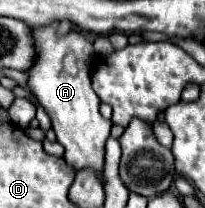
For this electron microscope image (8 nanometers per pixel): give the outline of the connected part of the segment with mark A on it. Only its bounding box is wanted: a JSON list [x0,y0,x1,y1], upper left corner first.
[28,24,112,184]

